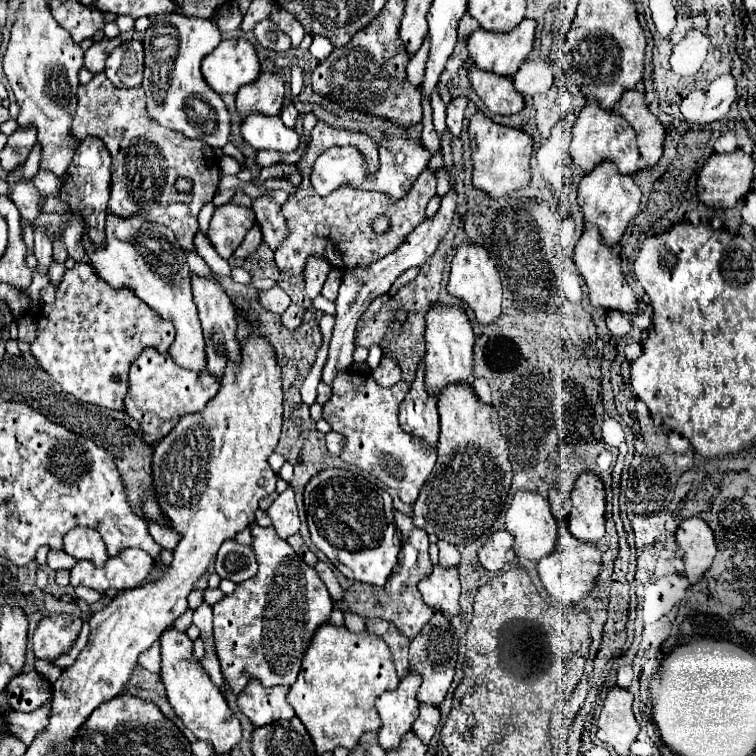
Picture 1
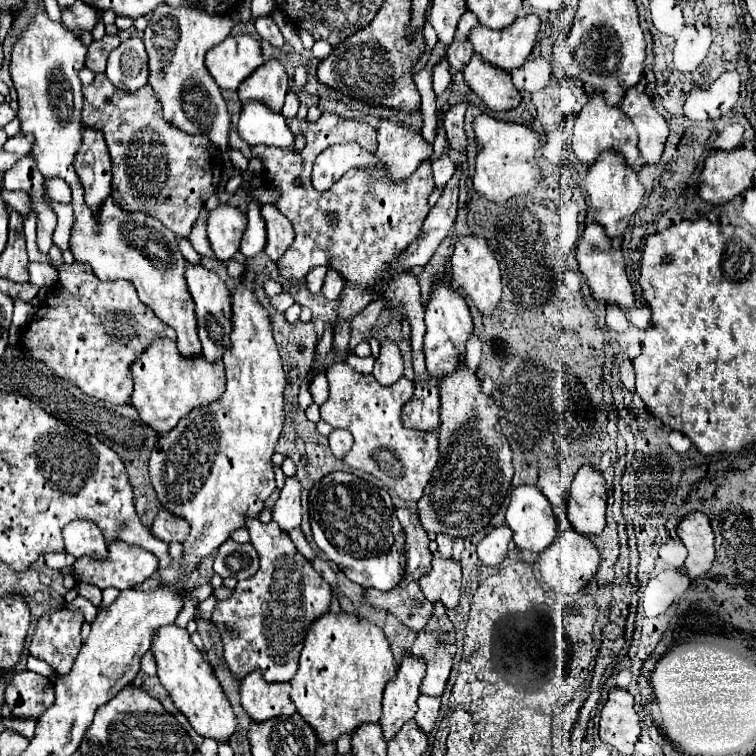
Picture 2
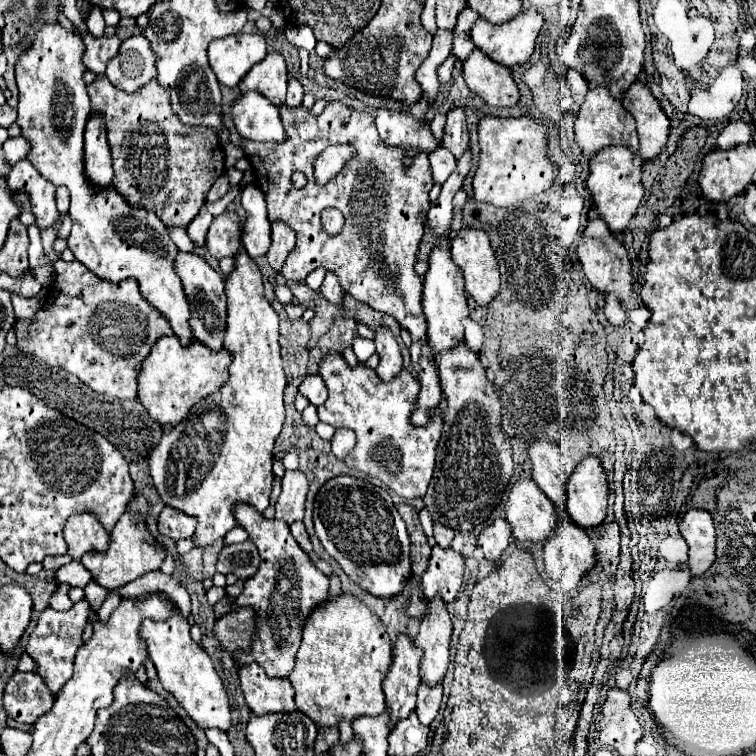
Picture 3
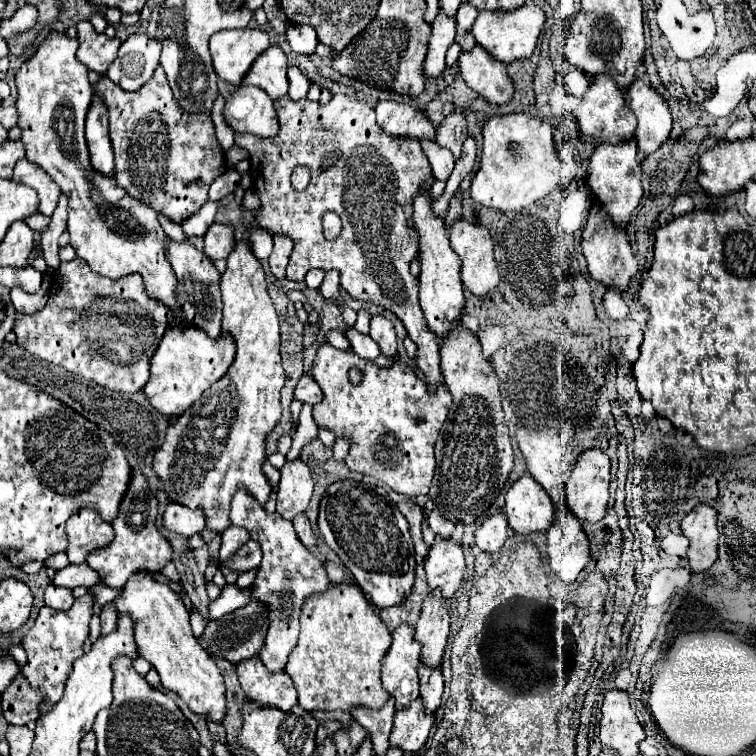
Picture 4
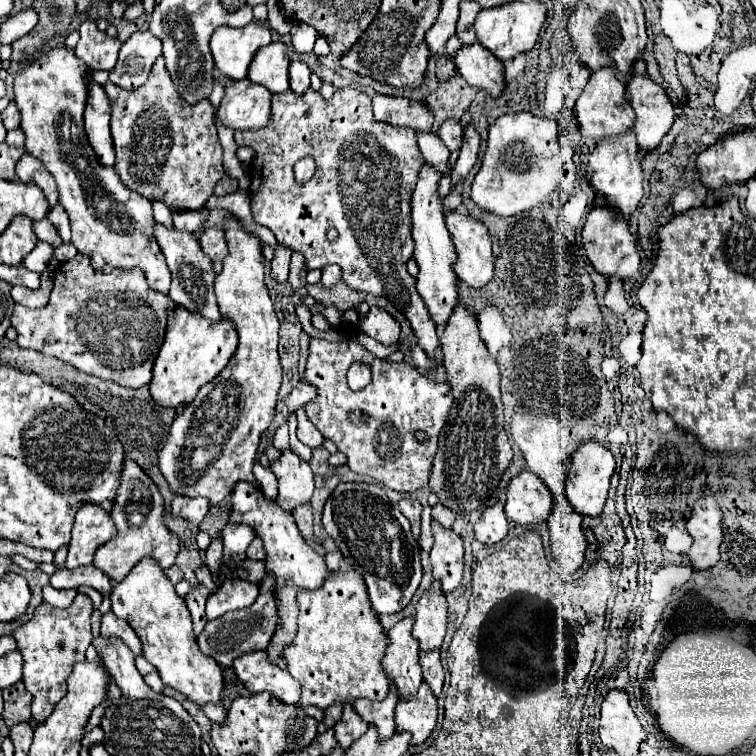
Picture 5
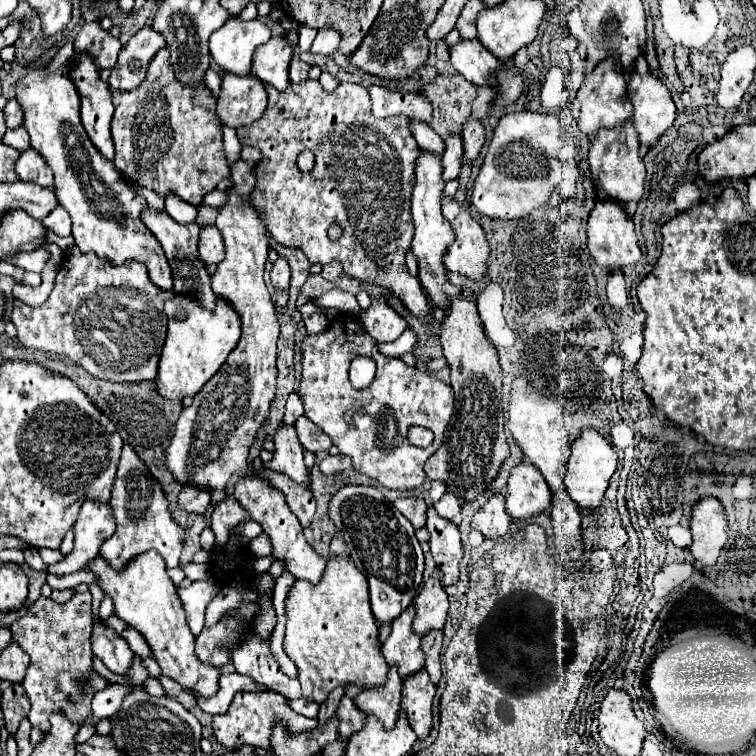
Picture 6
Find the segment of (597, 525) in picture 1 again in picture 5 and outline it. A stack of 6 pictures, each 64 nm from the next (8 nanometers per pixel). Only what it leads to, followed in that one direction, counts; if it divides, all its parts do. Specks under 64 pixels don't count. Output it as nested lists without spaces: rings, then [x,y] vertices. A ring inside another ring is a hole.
[[[590,440],[590,442],[584,442],[572,456],[572,464],[570,464],[570,472],[568,472],[566,478],[566,492],[567,500],[570,500],[574,512],[582,514],[582,516],[600,516],[602,514],[602,508],[604,508],[604,502],[606,502],[606,496],[608,496],[608,486],[610,486],[610,476],[616,468],[616,462],[614,462],[614,456],[608,448],[604,448],[602,444]]]

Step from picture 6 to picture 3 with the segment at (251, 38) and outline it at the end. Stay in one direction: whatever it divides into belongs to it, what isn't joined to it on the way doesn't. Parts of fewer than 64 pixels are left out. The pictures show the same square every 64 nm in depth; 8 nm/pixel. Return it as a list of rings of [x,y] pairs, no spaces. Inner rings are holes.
[[[230,34],[208,46],[208,62],[220,84],[234,88],[248,70],[266,58],[262,34]]]

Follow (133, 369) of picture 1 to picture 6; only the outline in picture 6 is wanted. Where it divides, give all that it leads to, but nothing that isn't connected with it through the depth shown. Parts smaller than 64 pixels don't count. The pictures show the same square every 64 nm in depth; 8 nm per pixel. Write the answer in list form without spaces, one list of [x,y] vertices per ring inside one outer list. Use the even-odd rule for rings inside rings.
[[[174,296],[164,308],[168,316],[168,336],[158,362],[156,390],[164,400],[184,400],[200,392],[200,388],[220,370],[240,338],[240,318],[228,302],[218,298],[216,310],[208,312],[190,296]]]

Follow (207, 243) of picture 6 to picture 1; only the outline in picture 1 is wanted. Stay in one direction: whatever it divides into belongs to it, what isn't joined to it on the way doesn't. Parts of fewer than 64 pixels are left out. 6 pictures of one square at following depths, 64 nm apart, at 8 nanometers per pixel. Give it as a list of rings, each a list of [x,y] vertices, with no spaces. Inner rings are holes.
[[[228,202],[214,210],[208,236],[222,258],[228,260],[232,256],[232,252],[240,246],[250,226],[256,224],[254,220],[256,214],[252,212],[252,208],[244,208],[234,202]]]

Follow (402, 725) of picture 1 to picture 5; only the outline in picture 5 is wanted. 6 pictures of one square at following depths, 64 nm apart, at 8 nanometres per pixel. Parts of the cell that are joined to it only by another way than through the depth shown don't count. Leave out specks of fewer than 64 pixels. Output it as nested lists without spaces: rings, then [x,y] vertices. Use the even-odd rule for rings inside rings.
[[[404,618],[392,630],[388,630],[390,644],[382,660],[384,674],[388,676],[388,682],[396,686],[400,700],[412,698],[422,684],[420,648],[418,640],[412,636],[412,624],[414,618]]]

